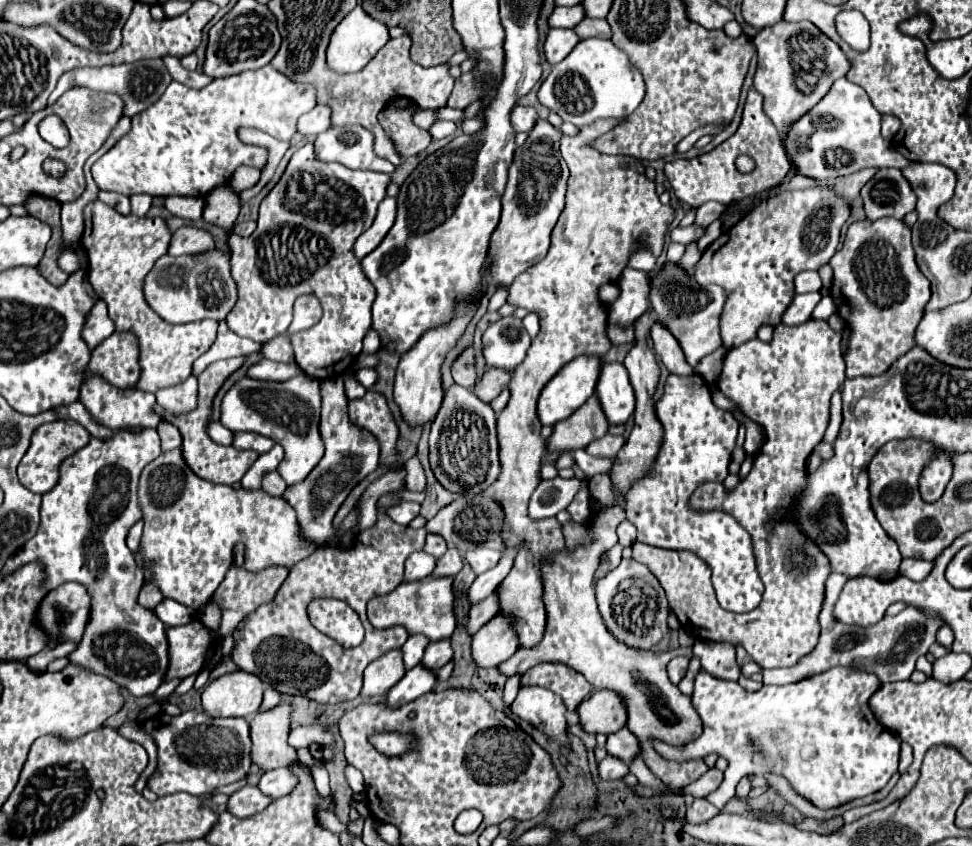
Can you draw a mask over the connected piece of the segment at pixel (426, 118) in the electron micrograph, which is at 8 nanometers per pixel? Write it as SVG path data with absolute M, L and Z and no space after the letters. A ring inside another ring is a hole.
M425 109L425 111L419 111L415 115L415 123L421 127L421 129L429 129L433 123L437 121L437 115L433 109Z

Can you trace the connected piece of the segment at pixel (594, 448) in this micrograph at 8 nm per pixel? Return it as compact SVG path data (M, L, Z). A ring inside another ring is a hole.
M607 433L601 439L595 439L587 445L587 451L593 455L605 455L605 457L615 457L617 451L625 445L623 436L613 436Z

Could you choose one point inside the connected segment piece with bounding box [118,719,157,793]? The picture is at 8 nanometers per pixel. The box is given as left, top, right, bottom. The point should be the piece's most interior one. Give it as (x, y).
(129, 729)

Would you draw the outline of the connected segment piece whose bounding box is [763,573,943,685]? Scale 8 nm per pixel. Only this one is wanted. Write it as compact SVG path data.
M831 573L827 579L827 591L825 591L825 605L819 615L821 623L821 637L813 653L801 659L795 667L765 669L763 671L763 684L765 685L787 685L797 683L797 679L805 679L807 675L823 673L831 667L845 665L853 669L863 669L875 673L881 683L893 683L893 681L905 681L915 671L915 661L919 655L925 655L929 647L935 643L935 633L941 629L943 621L939 617L925 615L923 611L917 611L915 607L907 607L899 615L883 617L879 623L869 627L857 627L857 625L845 625L839 623L833 617L833 607L839 599L839 593L843 585L847 583L845 575Z

